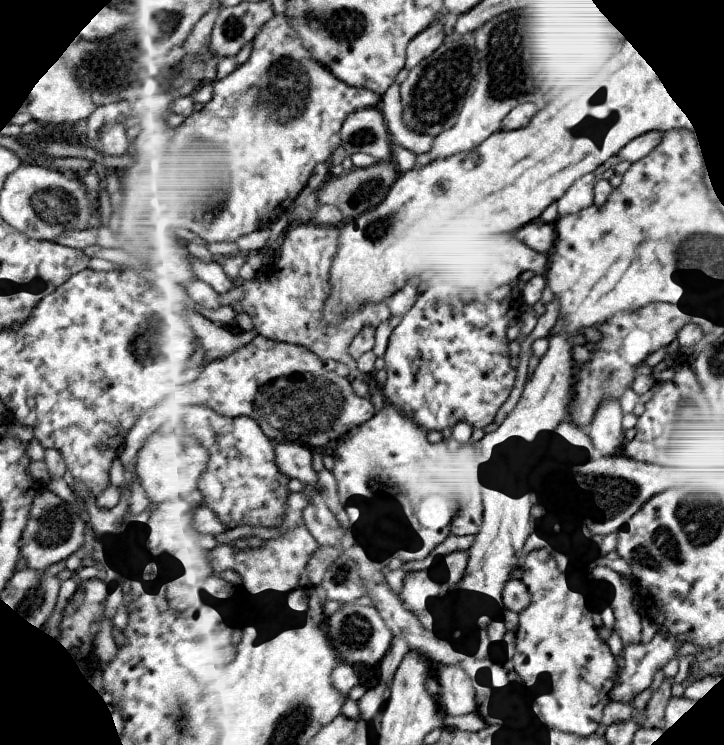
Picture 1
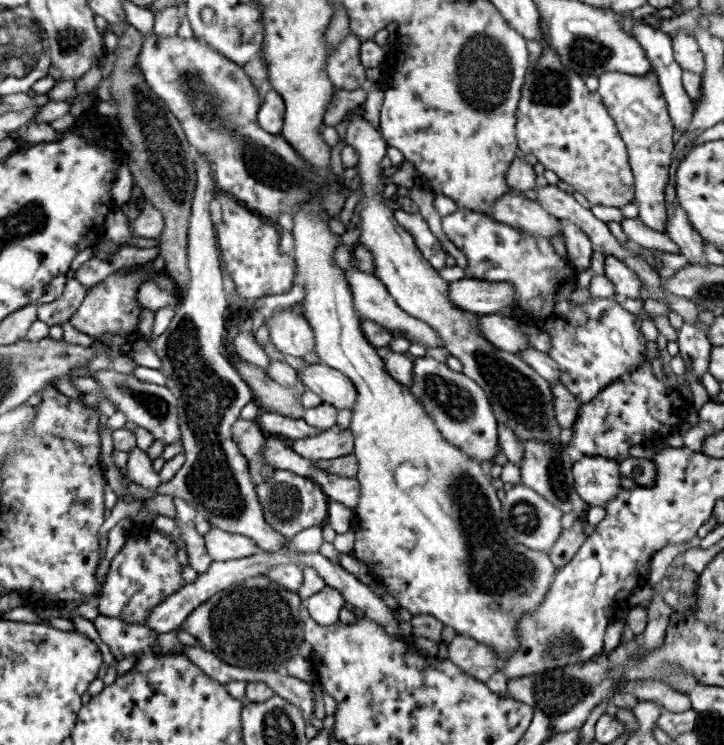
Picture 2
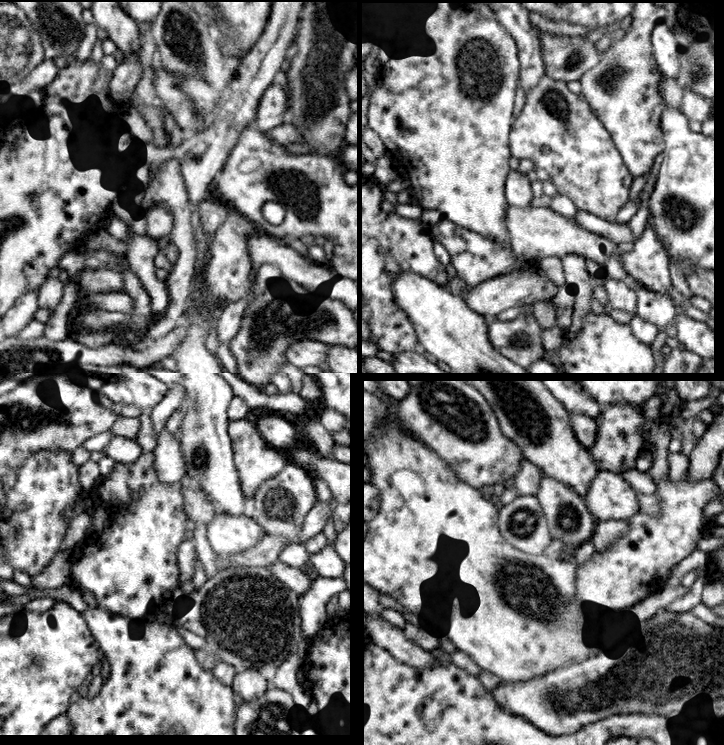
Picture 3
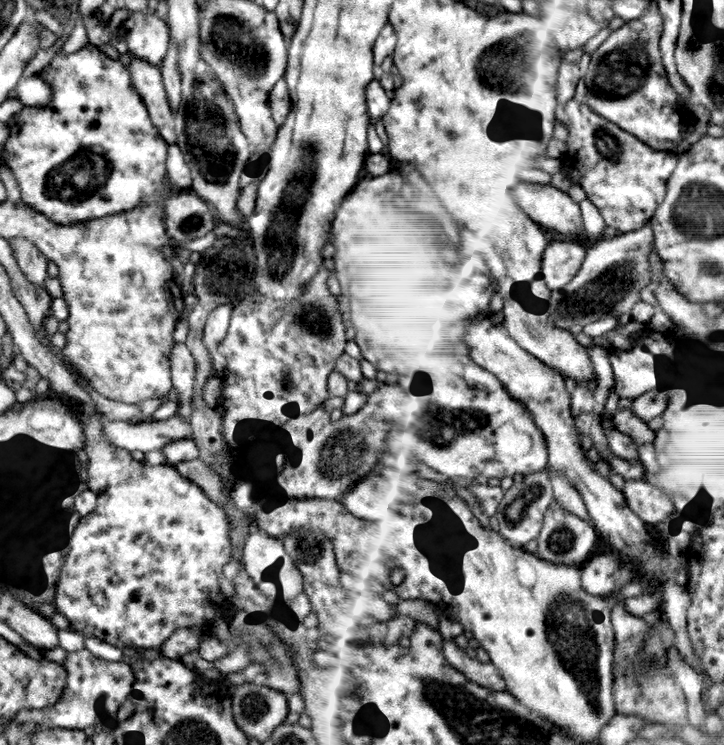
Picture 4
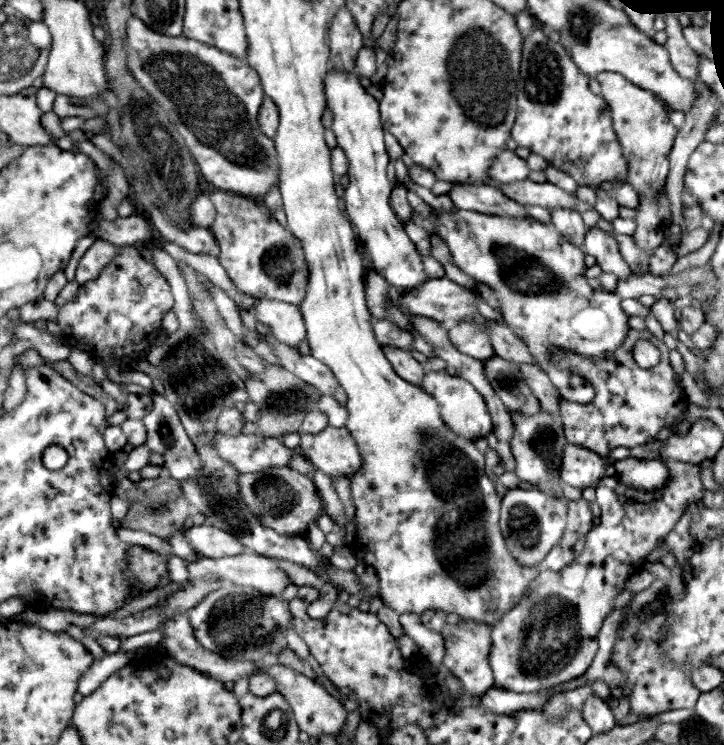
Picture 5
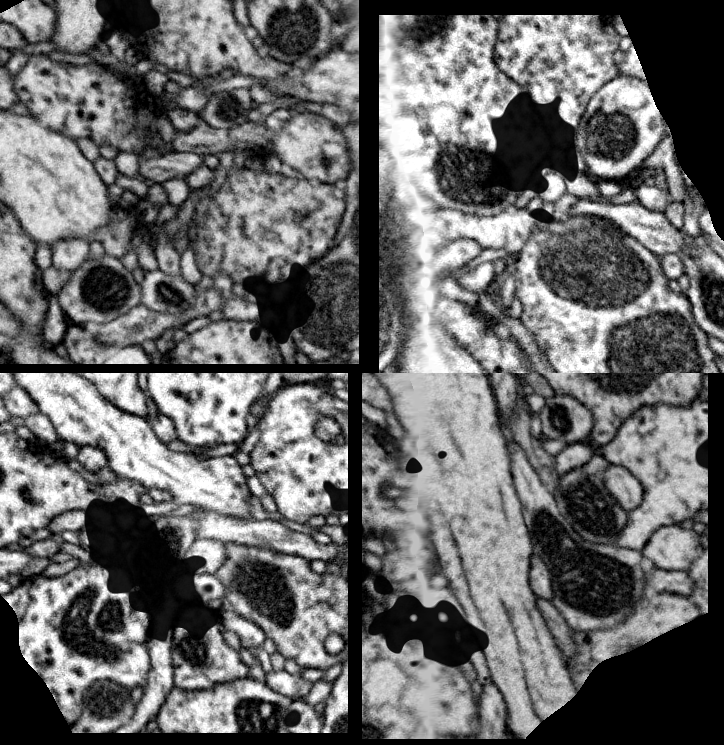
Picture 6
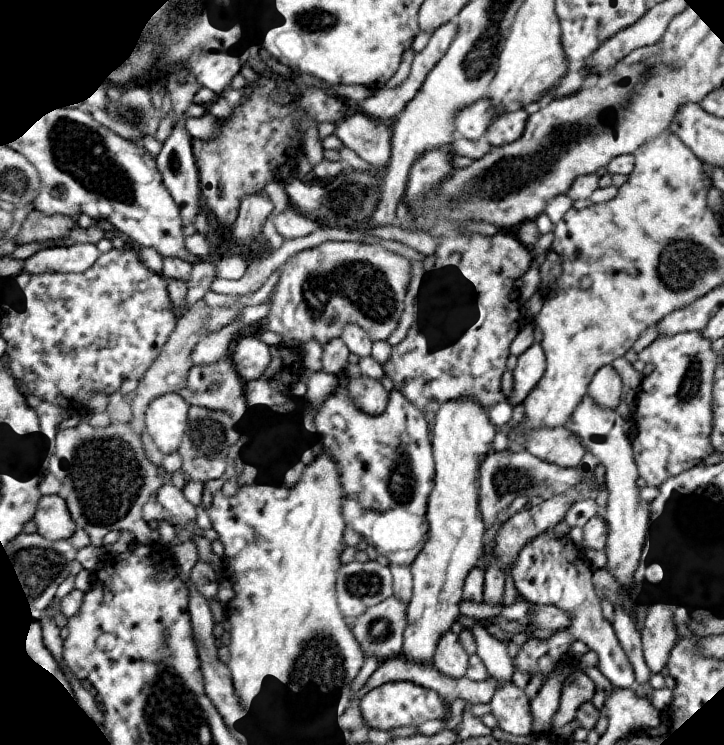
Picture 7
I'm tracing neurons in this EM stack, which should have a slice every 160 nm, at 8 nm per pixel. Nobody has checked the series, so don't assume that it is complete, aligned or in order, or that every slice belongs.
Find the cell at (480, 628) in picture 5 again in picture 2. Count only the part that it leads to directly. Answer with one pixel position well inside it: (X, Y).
(478, 661)

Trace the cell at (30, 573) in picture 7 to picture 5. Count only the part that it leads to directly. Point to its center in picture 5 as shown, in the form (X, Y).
(267, 725)

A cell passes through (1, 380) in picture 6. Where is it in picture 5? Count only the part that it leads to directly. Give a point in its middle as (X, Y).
(581, 468)

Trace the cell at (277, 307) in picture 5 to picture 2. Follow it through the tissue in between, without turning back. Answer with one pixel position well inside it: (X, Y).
(289, 334)

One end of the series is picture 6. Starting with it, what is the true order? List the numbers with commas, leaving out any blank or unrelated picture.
6, 1, 4, 7, 3, 2, 5

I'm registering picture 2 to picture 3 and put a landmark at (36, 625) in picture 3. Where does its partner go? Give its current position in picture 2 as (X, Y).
(49, 636)

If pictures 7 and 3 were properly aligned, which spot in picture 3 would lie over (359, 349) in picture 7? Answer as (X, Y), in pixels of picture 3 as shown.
(338, 361)

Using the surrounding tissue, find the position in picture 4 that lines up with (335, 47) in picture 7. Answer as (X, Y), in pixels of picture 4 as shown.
(100, 183)

